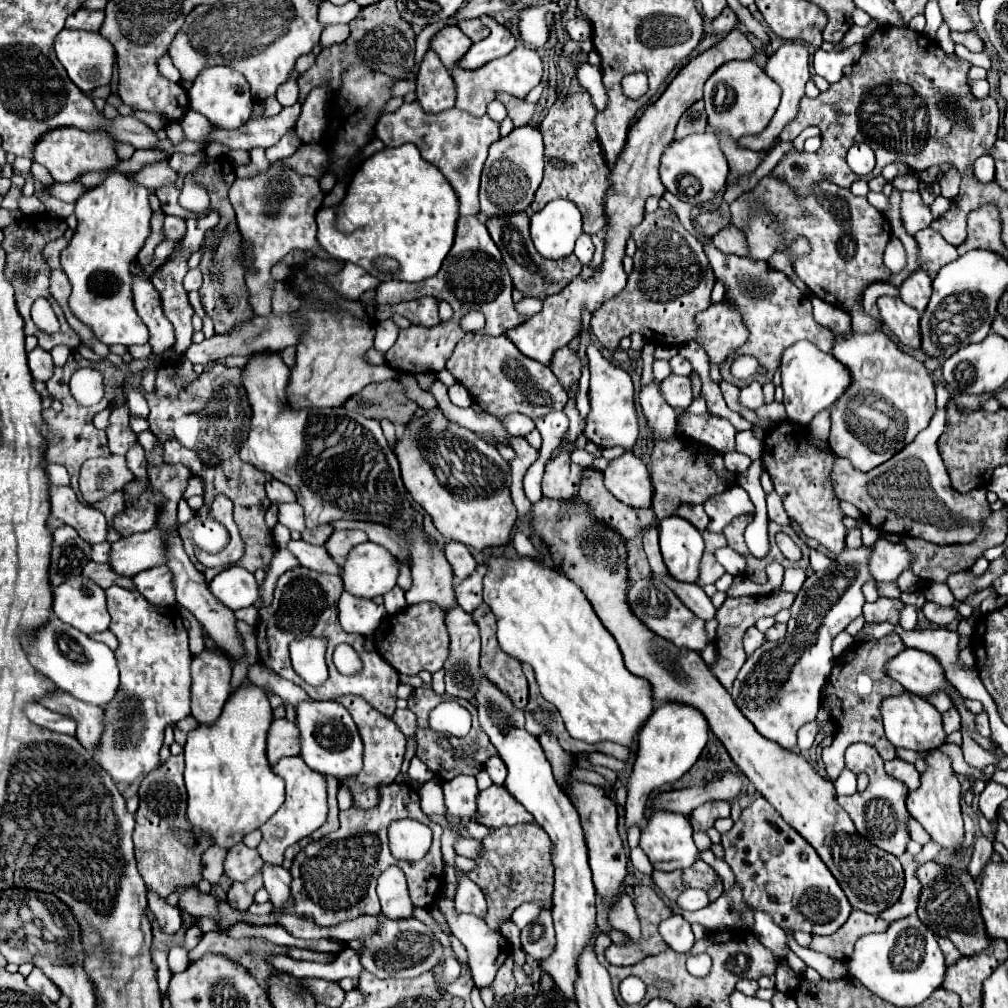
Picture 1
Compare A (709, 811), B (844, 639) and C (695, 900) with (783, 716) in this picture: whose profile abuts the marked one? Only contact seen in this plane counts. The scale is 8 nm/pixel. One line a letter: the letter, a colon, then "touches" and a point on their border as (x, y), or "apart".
A: apart
B: touches (832, 644)
C: apart

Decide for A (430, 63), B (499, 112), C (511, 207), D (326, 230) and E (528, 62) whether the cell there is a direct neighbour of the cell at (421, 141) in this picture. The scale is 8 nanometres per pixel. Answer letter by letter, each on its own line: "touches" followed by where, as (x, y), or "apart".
A: touches (432, 112)
B: touches (492, 118)
C: touches (481, 173)
D: touches (435, 166)
E: touches (469, 113)

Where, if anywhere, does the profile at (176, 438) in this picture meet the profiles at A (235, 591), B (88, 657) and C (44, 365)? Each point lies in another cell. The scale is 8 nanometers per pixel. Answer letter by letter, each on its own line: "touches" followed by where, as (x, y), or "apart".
A: touches (244, 568)
B: apart
C: apart

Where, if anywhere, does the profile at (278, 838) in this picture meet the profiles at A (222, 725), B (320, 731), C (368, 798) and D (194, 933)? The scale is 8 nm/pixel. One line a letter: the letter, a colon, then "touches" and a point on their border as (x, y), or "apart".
A: touches (284, 795)
B: touches (310, 766)
C: apart
D: apart

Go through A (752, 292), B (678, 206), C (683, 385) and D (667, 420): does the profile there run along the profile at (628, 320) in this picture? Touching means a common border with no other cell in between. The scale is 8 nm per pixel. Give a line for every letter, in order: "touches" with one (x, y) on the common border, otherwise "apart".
A: touches (708, 260)
B: touches (683, 225)
C: apart
D: apart

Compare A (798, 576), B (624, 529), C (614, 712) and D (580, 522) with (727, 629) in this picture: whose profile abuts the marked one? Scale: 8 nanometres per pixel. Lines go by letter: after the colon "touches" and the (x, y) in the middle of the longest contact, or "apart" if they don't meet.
A: touches (784, 591)
B: apart
C: apart
D: touches (718, 679)

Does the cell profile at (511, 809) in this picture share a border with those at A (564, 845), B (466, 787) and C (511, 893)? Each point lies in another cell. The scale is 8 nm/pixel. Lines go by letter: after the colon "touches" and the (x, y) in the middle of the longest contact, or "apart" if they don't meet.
A: touches (519, 801)
B: touches (476, 803)
C: touches (512, 824)

